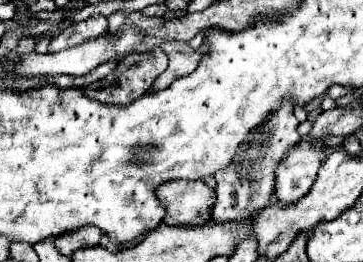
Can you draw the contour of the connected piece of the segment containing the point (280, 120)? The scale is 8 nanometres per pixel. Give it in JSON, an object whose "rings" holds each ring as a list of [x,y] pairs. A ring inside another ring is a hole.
{"rings":[[[283,98],[281,106],[271,114],[263,124],[253,128],[245,140],[239,144],[233,160],[229,166],[221,168],[215,178],[217,178],[217,202],[213,210],[213,222],[215,224],[225,224],[241,218],[247,210],[261,210],[271,202],[271,186],[275,178],[275,166],[279,158],[301,138],[297,132],[299,120],[293,116],[293,98]]]}

